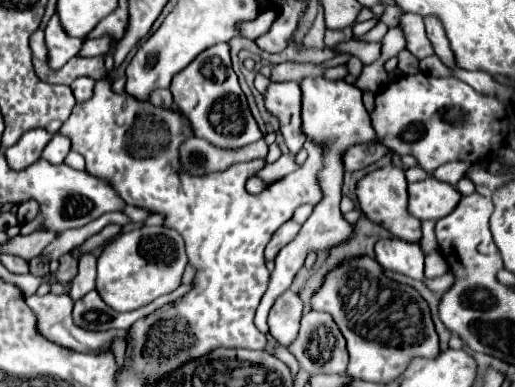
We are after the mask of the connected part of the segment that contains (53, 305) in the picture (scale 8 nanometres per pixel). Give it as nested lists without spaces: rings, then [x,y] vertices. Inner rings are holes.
[[[46,294],[46,296],[30,296],[28,300],[28,306],[32,308],[32,312],[38,316],[38,332],[58,344],[58,346],[64,346],[64,348],[70,348],[74,352],[82,352],[82,354],[100,354],[100,352],[106,352],[110,350],[110,346],[106,346],[104,340],[116,340],[116,338],[122,338],[126,340],[128,338],[128,330],[104,330],[104,332],[90,332],[90,330],[82,330],[78,328],[74,322],[72,322],[72,300],[68,294],[64,296],[56,296],[56,294]]]

